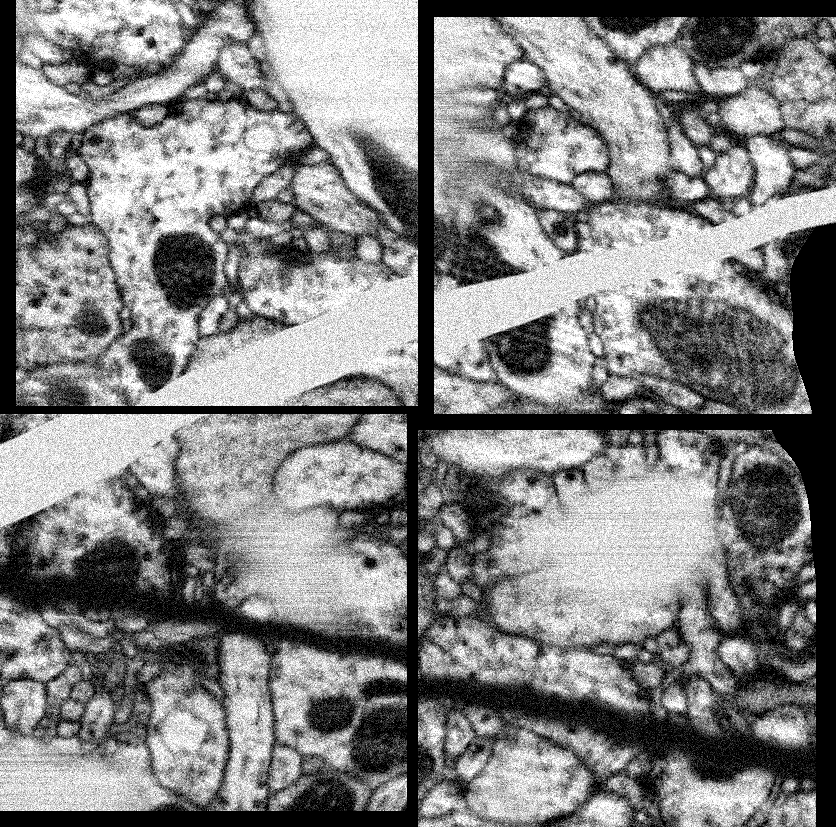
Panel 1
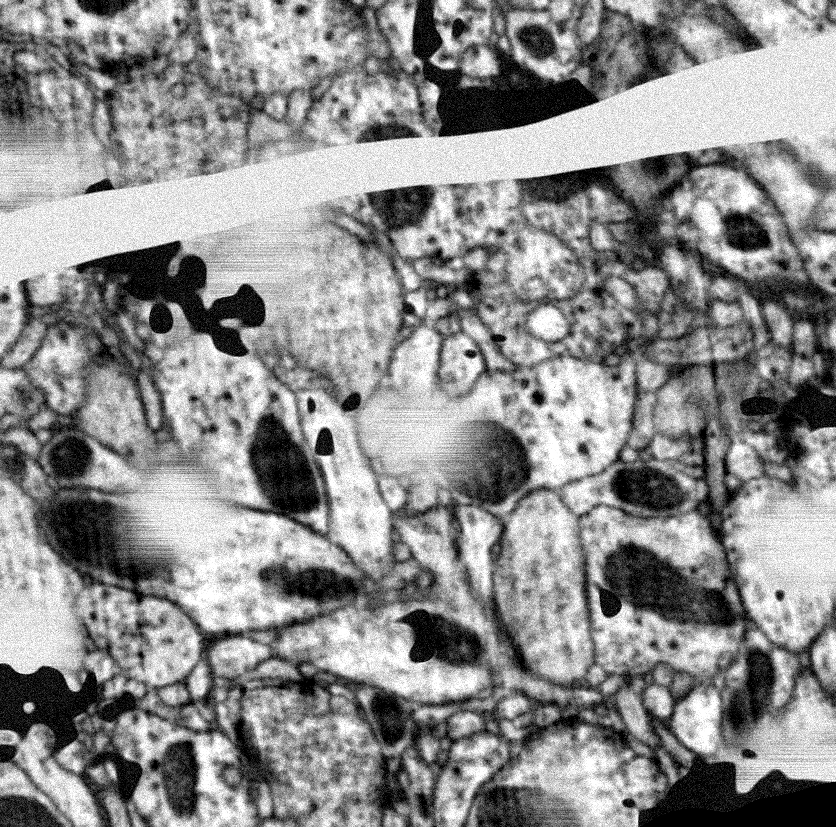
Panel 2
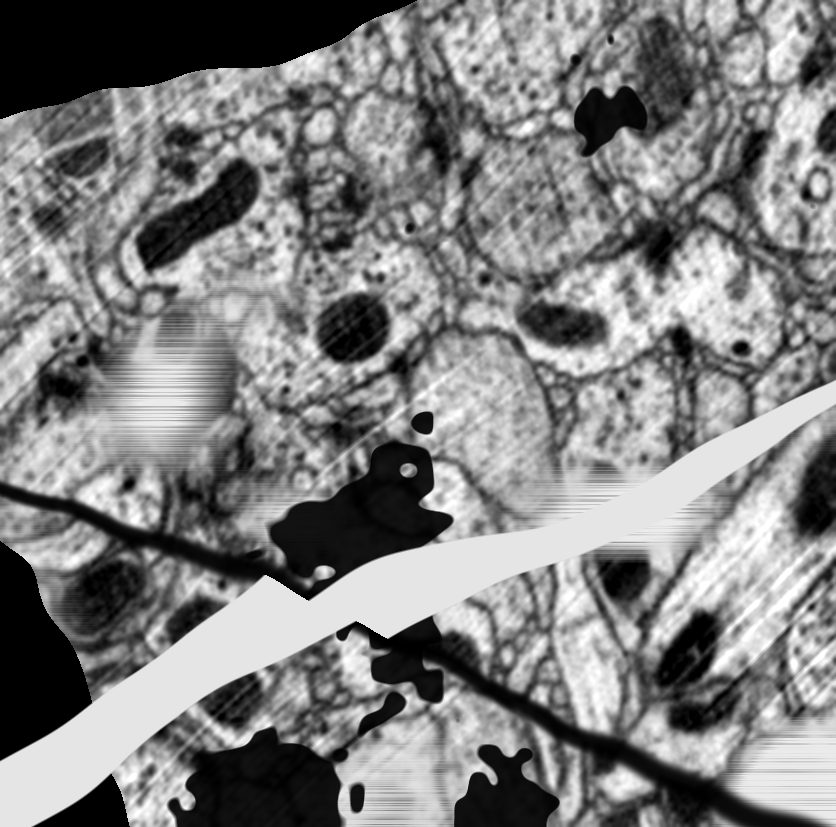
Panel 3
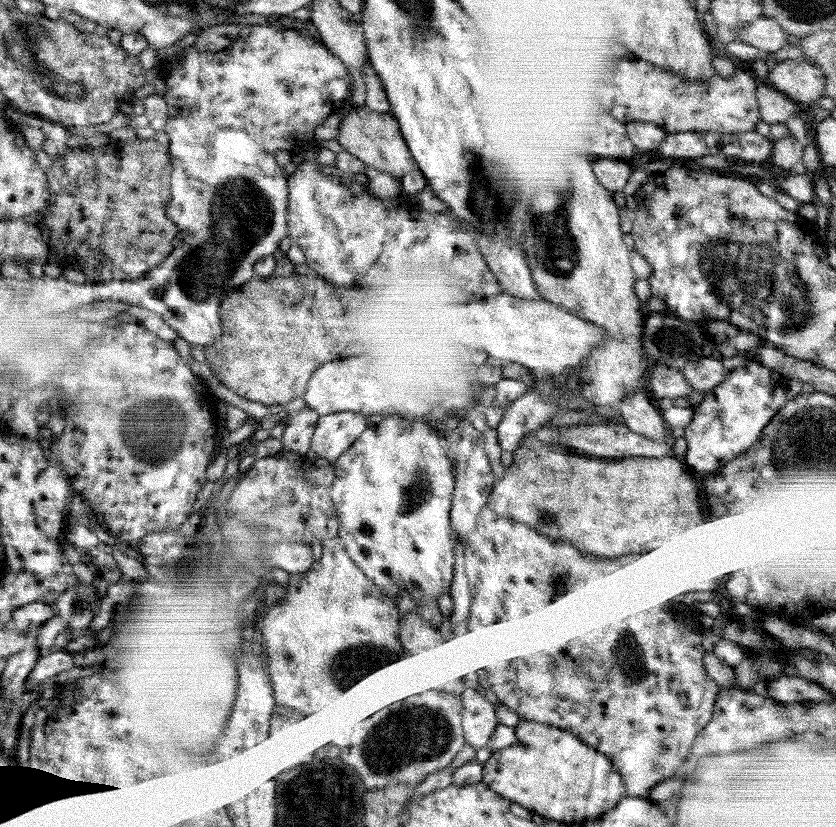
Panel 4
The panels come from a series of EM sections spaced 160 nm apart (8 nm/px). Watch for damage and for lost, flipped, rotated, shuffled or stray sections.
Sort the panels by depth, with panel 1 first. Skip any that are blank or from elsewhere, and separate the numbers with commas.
1, 4, 3, 2

